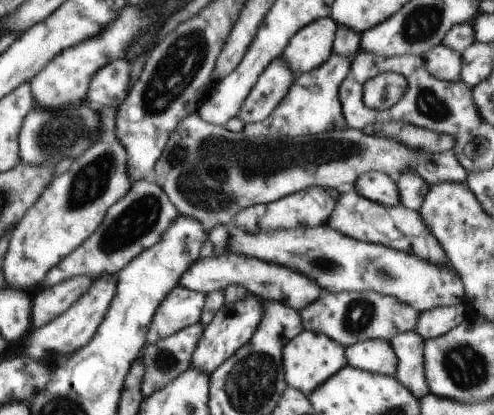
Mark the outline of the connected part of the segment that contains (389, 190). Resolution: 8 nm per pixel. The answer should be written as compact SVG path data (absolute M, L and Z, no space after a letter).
M380 172L362 174L354 182L354 190L359 192L360 196L384 206L395 207L401 204L397 181L392 180L388 174Z

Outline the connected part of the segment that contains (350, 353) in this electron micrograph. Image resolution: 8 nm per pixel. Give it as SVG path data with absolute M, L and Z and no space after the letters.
M370 339L345 349L348 365L377 374L395 376L398 361L391 341Z

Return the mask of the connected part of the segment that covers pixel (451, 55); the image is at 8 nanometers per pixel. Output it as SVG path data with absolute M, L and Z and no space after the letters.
M444 44L432 47L425 56L426 68L434 78L443 81L460 80L462 55Z

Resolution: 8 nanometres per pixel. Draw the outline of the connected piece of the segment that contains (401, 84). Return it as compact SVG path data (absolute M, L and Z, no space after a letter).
M385 72L370 78L363 86L363 103L374 110L396 106L408 90L408 80L401 74Z

